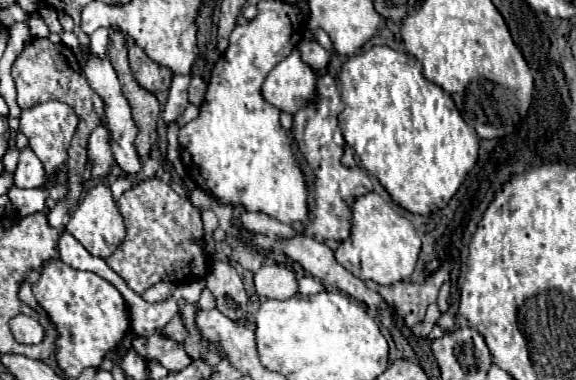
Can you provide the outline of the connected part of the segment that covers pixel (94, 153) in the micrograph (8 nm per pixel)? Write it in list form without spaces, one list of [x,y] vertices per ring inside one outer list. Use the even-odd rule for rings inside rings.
[[[97,125],[89,135],[89,159],[93,161],[93,177],[107,175],[115,163],[109,145],[109,131],[103,125]]]

